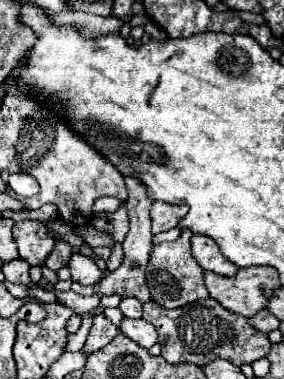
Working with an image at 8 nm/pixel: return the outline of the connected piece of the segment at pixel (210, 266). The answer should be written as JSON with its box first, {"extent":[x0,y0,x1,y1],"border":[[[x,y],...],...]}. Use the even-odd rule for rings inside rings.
{"extent":[192,234,238,276],"border":[[[200,234],[192,236],[192,254],[204,270],[210,270],[214,274],[234,276],[238,272],[238,268],[222,256],[222,252],[218,250],[218,246],[212,238],[206,238]]]}

